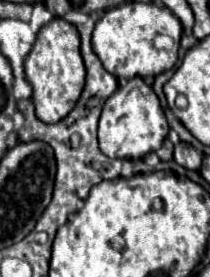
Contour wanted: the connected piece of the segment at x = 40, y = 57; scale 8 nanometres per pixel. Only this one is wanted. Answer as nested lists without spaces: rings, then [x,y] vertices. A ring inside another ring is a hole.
[[[55,17],[37,33],[37,41],[25,59],[25,75],[33,85],[33,103],[43,123],[61,121],[79,99],[85,85],[85,65],[79,53],[79,33],[69,21]]]

